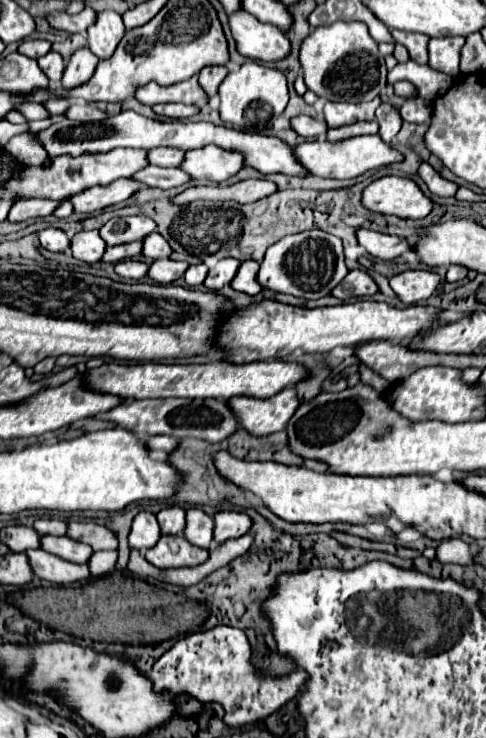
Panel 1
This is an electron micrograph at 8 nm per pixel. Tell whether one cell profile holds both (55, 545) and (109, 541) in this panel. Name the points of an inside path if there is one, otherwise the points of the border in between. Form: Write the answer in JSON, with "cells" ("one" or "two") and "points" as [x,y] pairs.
{"cells":"two","points":[[67,536],[76,541],[87,543],[95,552]]}

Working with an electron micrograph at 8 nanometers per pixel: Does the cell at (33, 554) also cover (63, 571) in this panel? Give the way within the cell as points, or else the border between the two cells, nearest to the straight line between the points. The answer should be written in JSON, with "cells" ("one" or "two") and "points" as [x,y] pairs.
{"cells":"one","points":[[57,565]]}

